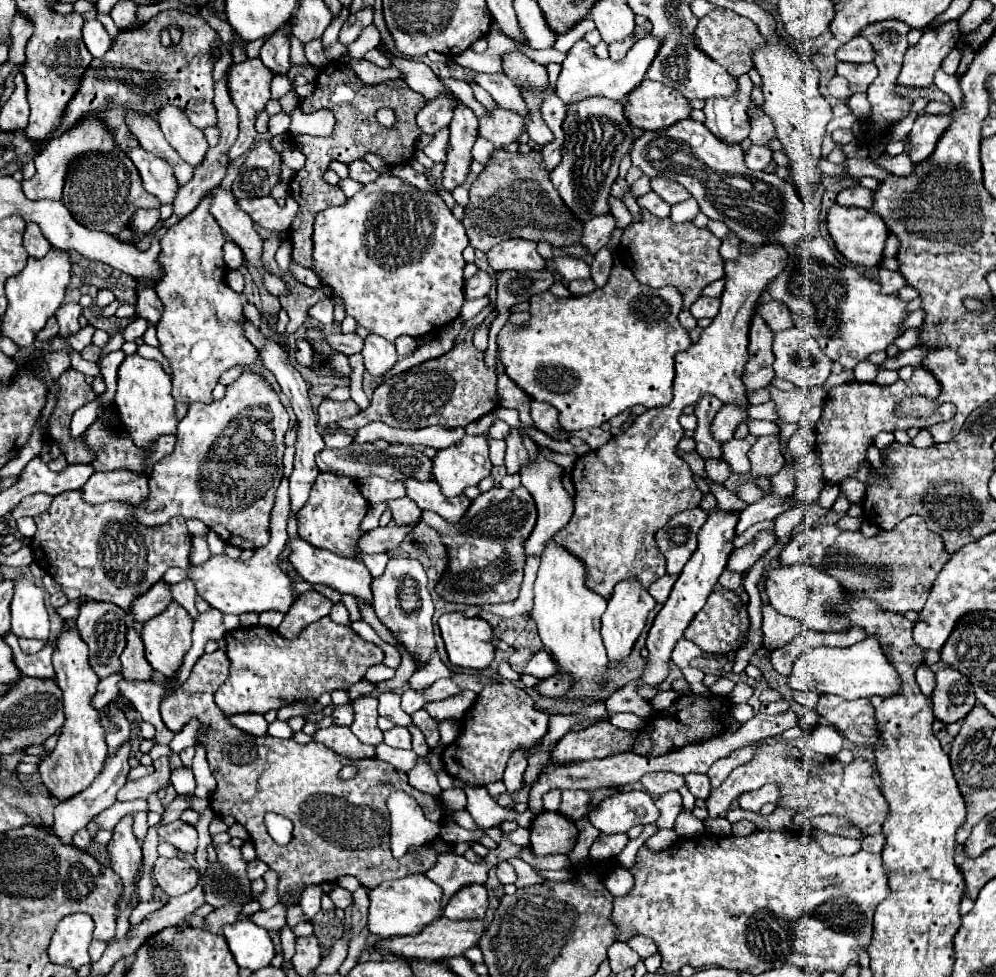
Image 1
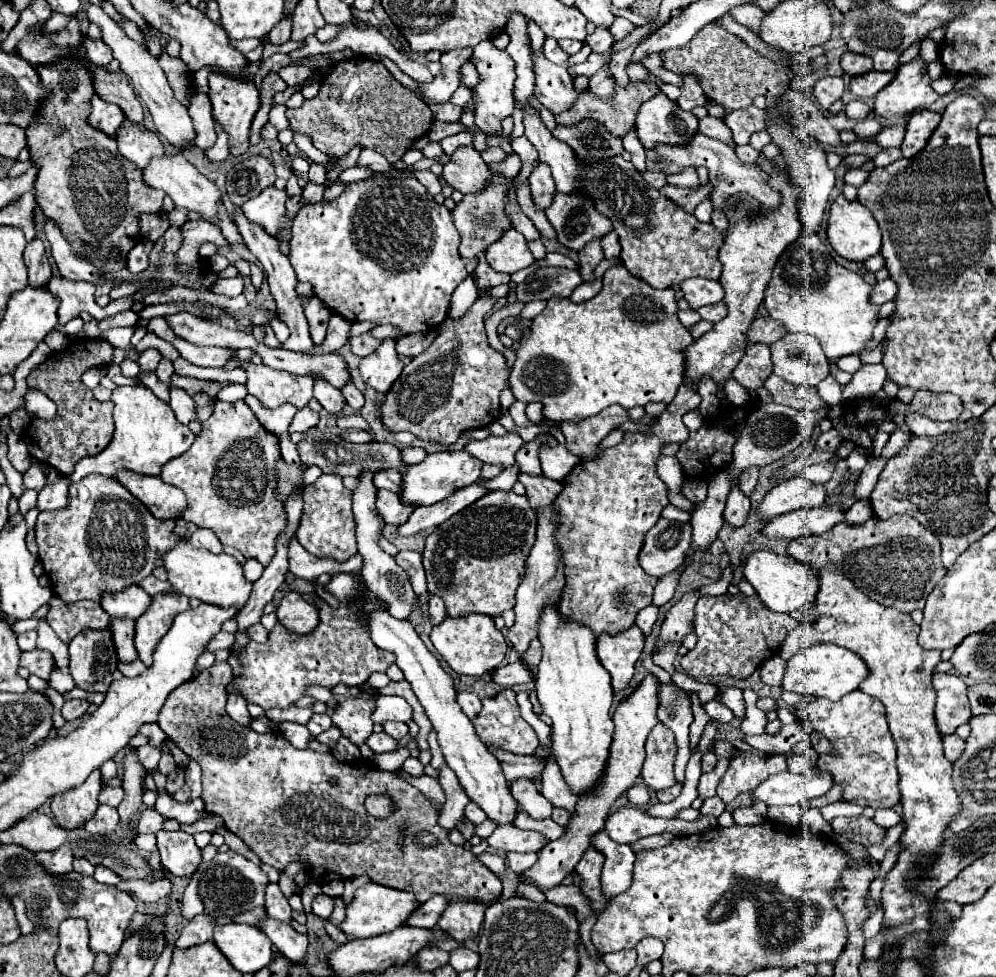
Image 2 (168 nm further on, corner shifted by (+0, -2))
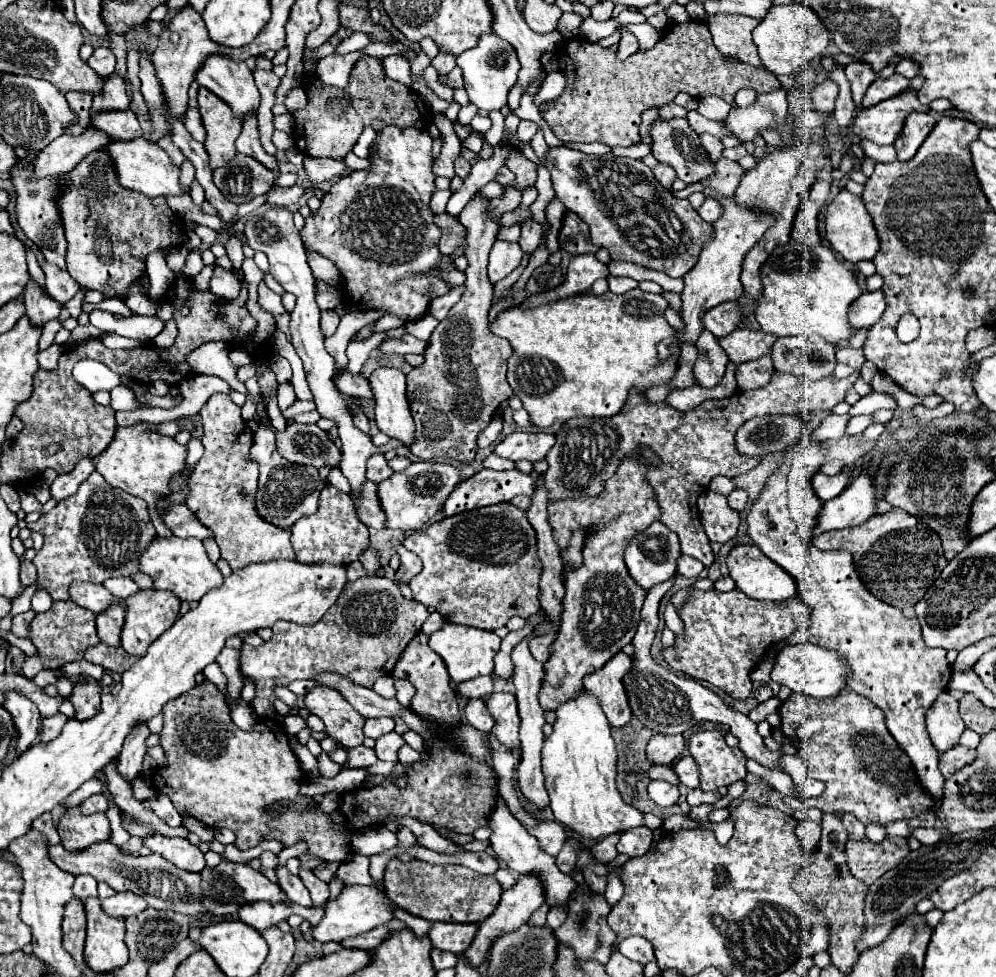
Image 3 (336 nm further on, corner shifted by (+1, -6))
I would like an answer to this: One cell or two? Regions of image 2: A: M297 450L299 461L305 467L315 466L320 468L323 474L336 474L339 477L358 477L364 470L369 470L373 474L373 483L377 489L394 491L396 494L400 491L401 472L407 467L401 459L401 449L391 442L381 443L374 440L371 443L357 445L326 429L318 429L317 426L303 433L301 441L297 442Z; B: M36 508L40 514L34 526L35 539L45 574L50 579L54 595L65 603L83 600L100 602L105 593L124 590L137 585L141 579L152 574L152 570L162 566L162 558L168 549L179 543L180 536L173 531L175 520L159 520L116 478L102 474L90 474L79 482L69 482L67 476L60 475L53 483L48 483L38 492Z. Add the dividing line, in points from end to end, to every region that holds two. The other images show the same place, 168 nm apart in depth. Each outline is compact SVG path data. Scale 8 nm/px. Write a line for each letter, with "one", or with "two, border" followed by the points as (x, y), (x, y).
A: two, border (401, 471), (389, 467), (377, 470), (373, 474)
B: two, border (71, 483), (67, 492), (67, 502), (62, 508), (41, 511)

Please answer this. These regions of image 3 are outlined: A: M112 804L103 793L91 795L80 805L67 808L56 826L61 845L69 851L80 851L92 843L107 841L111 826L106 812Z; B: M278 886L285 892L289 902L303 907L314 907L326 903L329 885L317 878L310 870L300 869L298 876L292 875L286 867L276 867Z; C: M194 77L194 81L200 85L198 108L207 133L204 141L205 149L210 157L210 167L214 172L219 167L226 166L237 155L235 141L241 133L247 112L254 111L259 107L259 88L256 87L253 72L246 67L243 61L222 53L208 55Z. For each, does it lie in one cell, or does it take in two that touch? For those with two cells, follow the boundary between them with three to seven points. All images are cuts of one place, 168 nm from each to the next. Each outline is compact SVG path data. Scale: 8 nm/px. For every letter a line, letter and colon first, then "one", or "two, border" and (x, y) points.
A: two, border (80, 805), (80, 809), (84, 813), (97, 811), (105, 813)
B: two, border (298, 875), (307, 890), (314, 905)
C: two, border (200, 87), (204, 86), (208, 90), (212, 90), (242, 120)

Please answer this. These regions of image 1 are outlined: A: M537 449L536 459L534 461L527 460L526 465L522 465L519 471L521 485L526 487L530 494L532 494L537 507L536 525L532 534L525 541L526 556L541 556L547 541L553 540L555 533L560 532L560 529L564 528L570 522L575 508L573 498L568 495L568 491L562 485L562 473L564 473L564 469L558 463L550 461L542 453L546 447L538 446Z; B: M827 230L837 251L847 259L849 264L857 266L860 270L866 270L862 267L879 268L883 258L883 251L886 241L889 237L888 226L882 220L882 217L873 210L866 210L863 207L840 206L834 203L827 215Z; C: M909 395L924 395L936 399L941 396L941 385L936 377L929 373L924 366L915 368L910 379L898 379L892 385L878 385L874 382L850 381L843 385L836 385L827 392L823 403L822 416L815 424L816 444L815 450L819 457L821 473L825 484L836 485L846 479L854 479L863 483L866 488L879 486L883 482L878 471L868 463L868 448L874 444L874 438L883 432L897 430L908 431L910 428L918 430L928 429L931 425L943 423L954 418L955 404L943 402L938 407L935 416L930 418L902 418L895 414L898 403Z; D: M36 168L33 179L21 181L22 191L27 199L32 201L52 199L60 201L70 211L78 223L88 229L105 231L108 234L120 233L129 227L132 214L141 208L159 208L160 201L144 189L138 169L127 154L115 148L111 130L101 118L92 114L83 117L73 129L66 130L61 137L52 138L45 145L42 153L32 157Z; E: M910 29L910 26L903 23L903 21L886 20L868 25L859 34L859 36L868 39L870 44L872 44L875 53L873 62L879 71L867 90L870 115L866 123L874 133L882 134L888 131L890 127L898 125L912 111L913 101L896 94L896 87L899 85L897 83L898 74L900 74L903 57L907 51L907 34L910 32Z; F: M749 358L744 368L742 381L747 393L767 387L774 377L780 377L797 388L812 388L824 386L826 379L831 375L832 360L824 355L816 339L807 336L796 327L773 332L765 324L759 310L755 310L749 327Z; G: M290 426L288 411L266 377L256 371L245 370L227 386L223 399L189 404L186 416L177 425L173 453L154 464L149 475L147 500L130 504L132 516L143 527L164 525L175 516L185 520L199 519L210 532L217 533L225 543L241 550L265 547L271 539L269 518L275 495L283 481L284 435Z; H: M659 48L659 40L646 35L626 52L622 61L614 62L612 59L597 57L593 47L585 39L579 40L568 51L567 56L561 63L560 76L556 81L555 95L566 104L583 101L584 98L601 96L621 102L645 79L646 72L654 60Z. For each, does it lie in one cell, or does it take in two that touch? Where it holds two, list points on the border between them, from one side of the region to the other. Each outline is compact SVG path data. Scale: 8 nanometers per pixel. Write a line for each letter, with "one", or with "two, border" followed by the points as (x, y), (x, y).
A: one
B: one
C: one
D: two, border (115, 148), (106, 152), (92, 151), (77, 156), (68, 166), (64, 178), (62, 199)
E: one
F: two, border (775, 332), (771, 345), (774, 358), (772, 367), (775, 375)
G: one
H: one

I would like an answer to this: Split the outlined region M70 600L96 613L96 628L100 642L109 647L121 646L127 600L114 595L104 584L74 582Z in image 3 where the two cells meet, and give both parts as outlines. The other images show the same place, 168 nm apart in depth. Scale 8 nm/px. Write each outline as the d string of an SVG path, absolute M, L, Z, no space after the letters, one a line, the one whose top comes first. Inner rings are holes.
M74 582L70 588L70 600L96 614L104 614L113 606L127 607L127 600L114 595L104 584L88 582Z
M113 606L104 614L96 614L96 628L100 642L109 647L121 646L121 633L125 621L126 608Z

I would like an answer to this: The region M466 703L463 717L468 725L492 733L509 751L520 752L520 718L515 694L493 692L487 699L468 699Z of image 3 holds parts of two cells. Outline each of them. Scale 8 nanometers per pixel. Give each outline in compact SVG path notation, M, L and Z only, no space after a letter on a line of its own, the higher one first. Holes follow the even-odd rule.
M505 691L493 692L484 700L495 723L490 733L495 735L497 742L507 747L509 751L520 752L520 718L515 694Z
M468 699L463 709L463 717L467 721L468 725L484 733L491 731L493 725L495 725L494 720L487 710L484 699Z

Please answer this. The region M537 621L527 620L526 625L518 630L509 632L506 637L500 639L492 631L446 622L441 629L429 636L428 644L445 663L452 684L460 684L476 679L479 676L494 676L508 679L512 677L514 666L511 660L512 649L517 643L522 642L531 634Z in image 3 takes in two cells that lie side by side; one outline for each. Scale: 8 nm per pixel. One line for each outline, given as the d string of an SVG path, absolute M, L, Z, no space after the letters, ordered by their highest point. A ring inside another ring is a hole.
M535 619L527 620L526 625L518 630L509 632L506 637L501 640L499 651L494 657L494 677L508 679L512 677L514 666L511 660L512 649L517 643L522 642L527 635L531 634L537 621Z
M446 622L441 629L429 636L428 644L445 663L452 684L460 684L479 676L494 676L494 657L501 640L492 631Z

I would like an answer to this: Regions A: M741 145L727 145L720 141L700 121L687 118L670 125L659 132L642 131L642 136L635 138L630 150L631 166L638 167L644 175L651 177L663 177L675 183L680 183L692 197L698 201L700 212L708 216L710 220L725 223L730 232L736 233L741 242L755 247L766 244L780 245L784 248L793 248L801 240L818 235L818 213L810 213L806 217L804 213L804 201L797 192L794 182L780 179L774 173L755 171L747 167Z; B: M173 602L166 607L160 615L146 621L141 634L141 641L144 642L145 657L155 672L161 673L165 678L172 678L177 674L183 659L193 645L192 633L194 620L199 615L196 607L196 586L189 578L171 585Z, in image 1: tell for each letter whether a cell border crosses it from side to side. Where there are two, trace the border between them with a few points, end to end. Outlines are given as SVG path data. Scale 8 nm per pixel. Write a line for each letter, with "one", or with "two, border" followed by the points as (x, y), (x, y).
A: one
B: two, border (173, 602), (177, 602), (193, 620)

